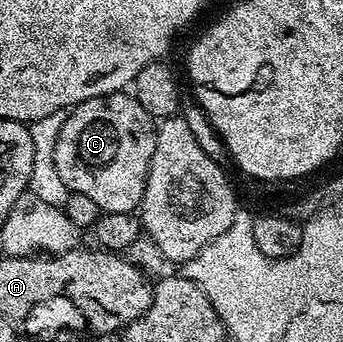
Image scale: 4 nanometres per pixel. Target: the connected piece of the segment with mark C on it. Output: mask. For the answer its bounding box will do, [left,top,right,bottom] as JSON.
[54,91,157,212]

